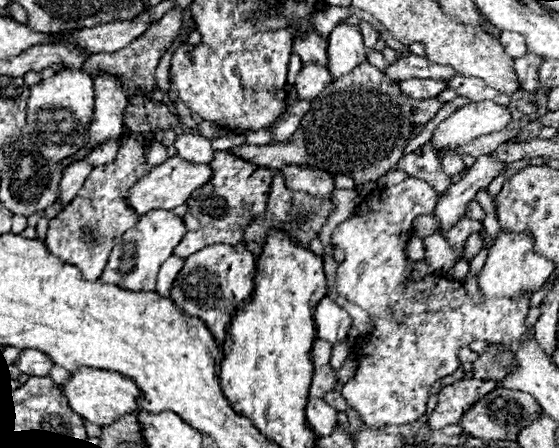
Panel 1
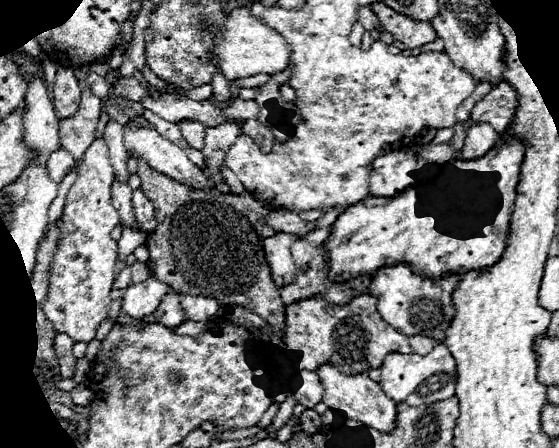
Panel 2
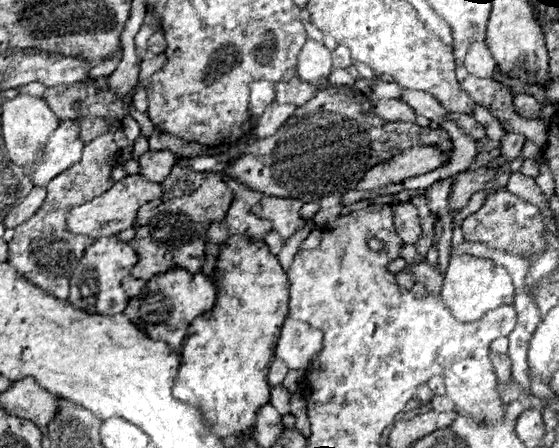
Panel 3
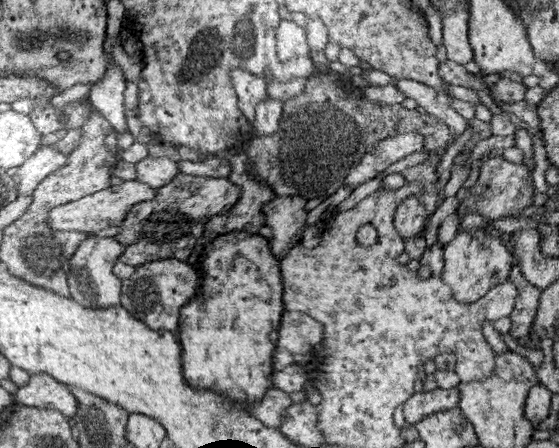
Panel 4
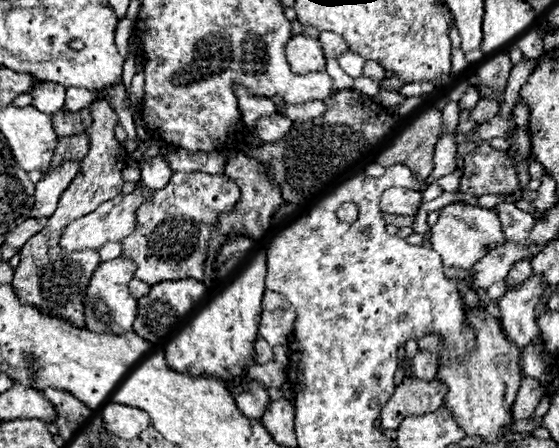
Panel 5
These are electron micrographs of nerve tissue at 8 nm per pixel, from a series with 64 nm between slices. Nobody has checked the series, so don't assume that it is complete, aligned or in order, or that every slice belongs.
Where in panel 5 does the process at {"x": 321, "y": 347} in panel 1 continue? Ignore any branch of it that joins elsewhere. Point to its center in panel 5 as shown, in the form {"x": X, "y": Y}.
{"x": 264, "y": 352}

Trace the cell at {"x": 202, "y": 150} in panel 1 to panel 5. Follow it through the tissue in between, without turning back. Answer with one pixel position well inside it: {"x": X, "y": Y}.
{"x": 156, "y": 172}

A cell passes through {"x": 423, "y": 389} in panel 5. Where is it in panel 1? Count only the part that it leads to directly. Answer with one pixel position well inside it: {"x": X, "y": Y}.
{"x": 453, "y": 401}

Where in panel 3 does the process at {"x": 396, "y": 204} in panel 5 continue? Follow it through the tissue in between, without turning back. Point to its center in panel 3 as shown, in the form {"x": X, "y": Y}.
{"x": 408, "y": 224}

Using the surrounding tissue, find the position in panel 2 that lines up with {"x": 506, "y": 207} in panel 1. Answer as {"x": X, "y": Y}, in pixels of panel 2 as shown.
{"x": 208, "y": 75}

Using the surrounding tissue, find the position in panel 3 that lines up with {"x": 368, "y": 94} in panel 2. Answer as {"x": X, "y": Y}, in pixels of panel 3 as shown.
{"x": 381, "y": 365}

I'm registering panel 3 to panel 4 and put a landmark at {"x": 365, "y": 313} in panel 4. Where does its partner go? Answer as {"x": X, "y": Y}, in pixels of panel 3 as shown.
{"x": 360, "y": 320}

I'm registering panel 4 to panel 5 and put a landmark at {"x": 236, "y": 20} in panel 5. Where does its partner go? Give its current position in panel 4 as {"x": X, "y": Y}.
{"x": 230, "y": 7}

